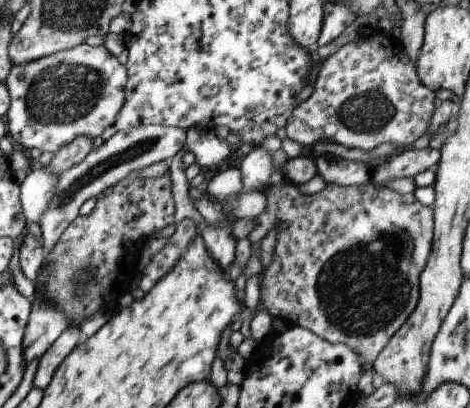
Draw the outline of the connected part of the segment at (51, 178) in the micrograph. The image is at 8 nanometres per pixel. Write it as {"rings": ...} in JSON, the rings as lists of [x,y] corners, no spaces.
{"rings":[[[46,165],[30,173],[26,172],[19,184],[18,193],[25,222],[30,222],[30,224],[40,222],[40,216],[48,210],[50,198],[54,196],[56,180],[58,180],[58,174],[48,172]]]}

